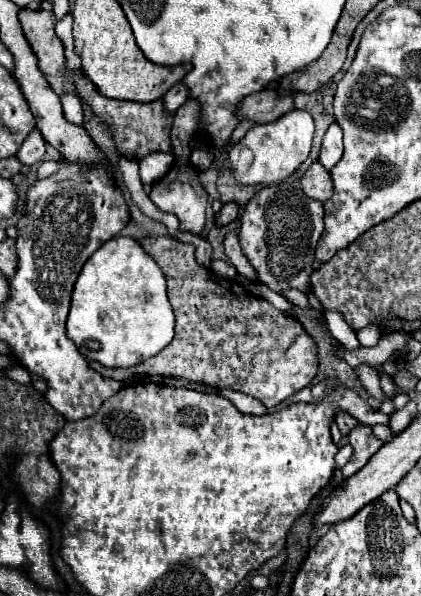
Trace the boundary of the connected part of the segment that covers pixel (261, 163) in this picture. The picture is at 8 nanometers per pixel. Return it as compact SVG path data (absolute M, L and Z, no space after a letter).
M292 111L264 125L254 125L242 141L228 151L234 177L244 185L274 185L288 179L308 157L312 149L314 121L306 111Z

